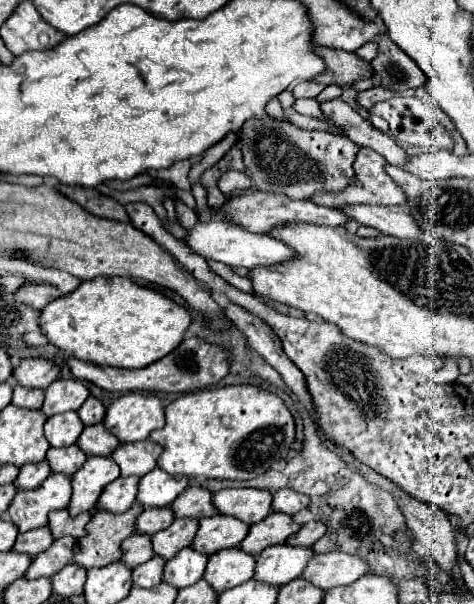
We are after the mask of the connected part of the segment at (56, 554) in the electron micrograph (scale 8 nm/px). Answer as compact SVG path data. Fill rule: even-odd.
M64 536L60 540L54 540L54 544L46 552L38 554L32 560L32 564L30 564L30 568L28 568L28 572L24 576L28 580L54 576L58 570L62 570L66 564L72 562L74 546L76 546L76 538L74 536Z

